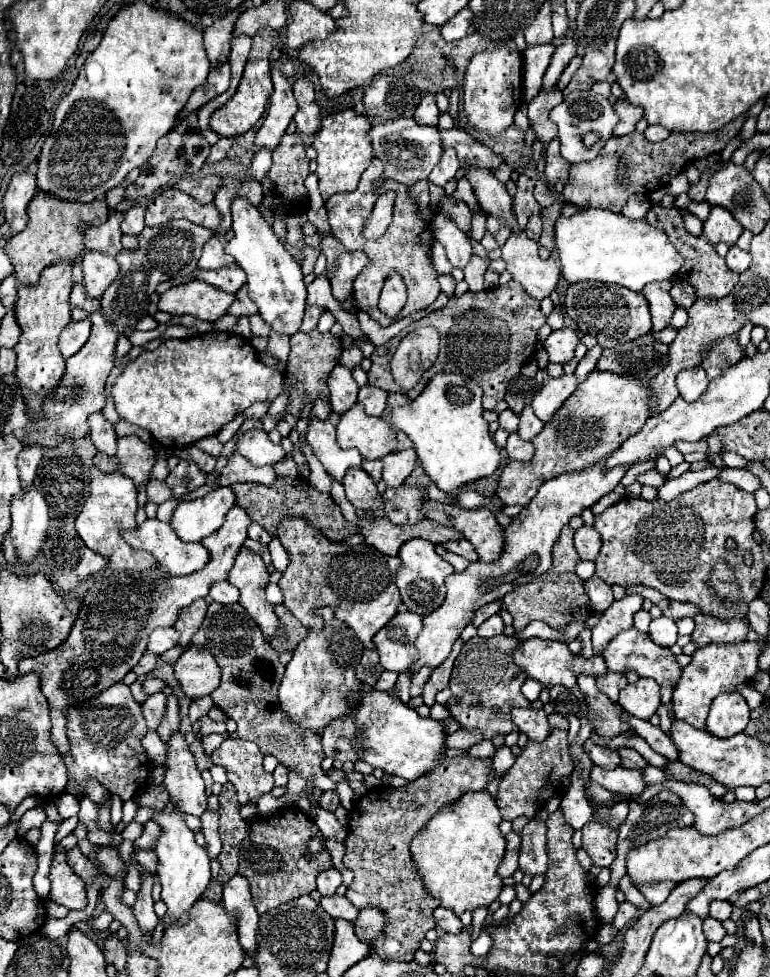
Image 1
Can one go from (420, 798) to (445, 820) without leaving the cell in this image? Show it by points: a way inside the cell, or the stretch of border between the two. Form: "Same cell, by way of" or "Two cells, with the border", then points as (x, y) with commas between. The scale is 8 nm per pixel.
Two cells, with the border (416, 866), (410, 853), (410, 845), (413, 838), (426, 829), (427, 824), (444, 807), (455, 803), (455, 800), (461, 798), (463, 794), (486, 790)

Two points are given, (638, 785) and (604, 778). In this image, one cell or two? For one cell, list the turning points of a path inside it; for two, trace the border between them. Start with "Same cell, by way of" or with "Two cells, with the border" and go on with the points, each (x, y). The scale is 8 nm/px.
Same cell, by way of (621, 776)

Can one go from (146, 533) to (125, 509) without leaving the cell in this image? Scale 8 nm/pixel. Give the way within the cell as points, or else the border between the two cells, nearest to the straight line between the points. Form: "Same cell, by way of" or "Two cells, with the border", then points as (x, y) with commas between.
Two cells, with the border (138, 526), (133, 529), (122, 529), (119, 534), (129, 546), (132, 546), (132, 549), (150, 552), (155, 557), (157, 564)

